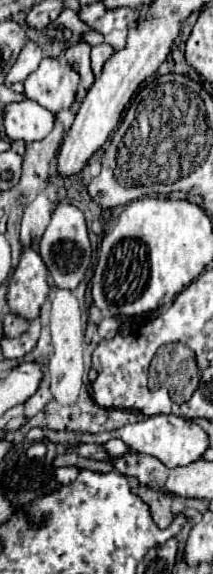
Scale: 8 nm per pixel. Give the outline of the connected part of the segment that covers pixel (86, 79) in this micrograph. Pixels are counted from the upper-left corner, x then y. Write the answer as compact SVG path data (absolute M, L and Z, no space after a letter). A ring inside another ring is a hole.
M80 36L74 46L66 48L64 60L66 60L68 64L72 64L74 70L80 74L80 86L78 86L76 102L74 102L74 106L72 106L72 110L76 110L80 98L86 94L88 86L94 82L94 74L92 74L92 70L90 70L90 44L88 44L86 40L82 40L82 36Z

